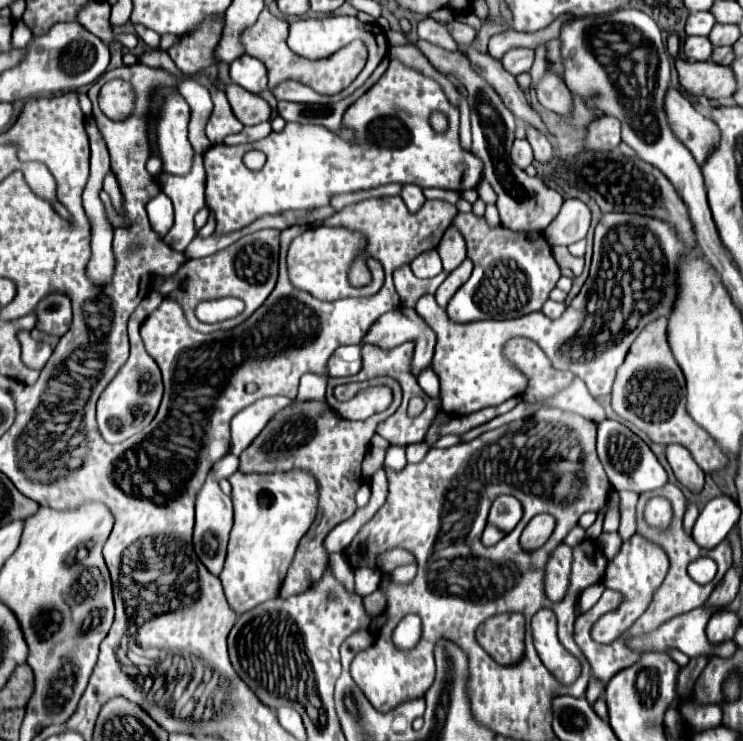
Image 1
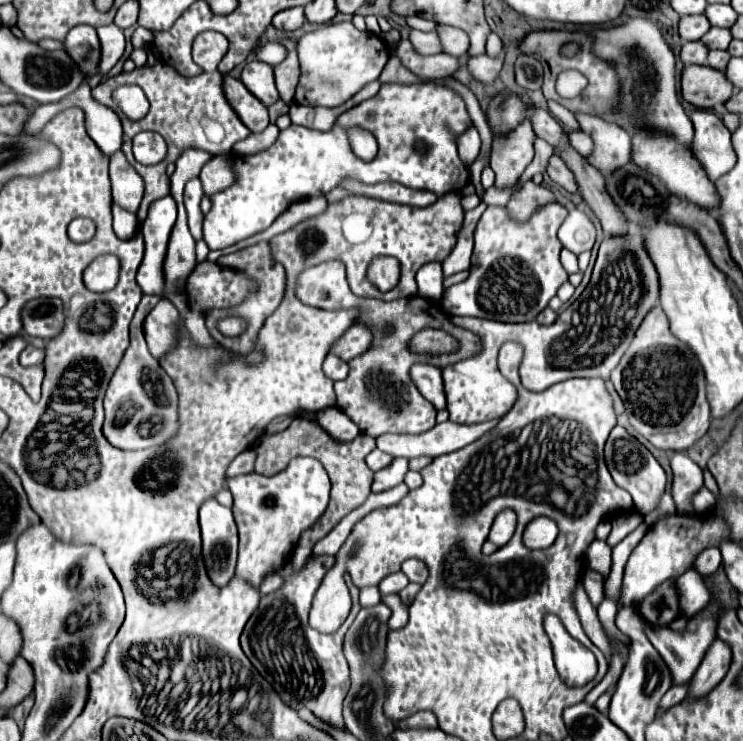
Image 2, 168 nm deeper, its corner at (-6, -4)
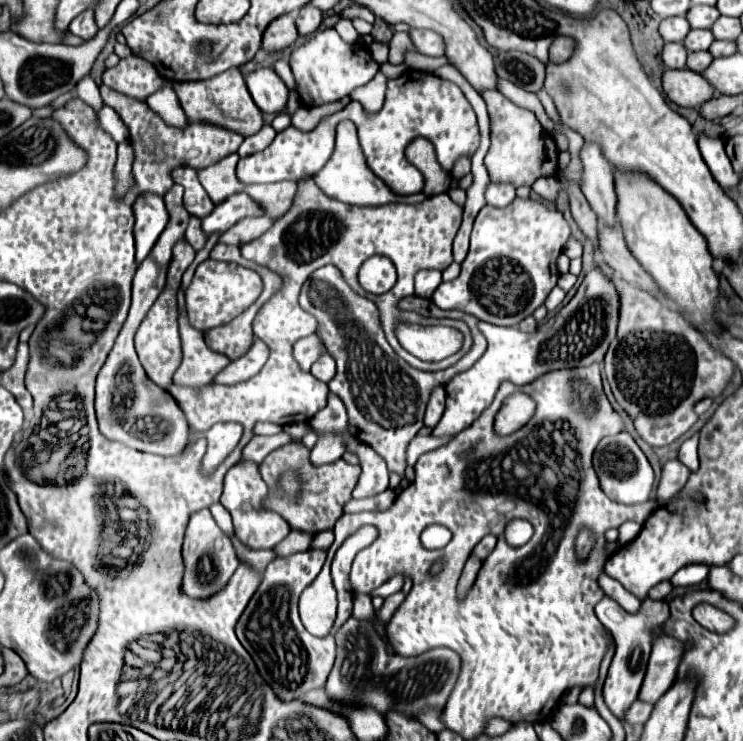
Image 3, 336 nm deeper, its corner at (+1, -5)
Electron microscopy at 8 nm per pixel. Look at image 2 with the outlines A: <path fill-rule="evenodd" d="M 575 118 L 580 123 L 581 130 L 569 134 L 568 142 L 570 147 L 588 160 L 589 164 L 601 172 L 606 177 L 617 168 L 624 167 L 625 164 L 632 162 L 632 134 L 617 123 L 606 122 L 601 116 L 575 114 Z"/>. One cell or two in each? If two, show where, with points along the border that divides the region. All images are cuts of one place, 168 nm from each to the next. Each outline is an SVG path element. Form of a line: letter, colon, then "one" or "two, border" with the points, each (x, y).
A: two, border (581, 130), (590, 137), (593, 143), (591, 152), (584, 158)

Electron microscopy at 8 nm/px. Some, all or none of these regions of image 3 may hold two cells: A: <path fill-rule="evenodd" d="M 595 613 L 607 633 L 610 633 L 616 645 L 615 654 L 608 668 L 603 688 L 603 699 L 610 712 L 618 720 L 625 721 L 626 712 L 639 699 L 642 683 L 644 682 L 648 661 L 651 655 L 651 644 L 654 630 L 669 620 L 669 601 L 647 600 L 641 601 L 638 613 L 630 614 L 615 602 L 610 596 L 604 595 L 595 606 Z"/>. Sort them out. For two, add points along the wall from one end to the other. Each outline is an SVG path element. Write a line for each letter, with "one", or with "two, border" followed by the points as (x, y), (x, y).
A: one

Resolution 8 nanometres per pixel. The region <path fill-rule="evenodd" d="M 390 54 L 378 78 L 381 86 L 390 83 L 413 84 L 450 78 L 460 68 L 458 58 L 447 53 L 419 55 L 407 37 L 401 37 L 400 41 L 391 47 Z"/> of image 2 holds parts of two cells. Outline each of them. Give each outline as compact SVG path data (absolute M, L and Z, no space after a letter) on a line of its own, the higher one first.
M401 37L400 41L391 47L390 54L399 58L408 71L425 81L450 78L460 68L458 58L447 53L419 55L407 37Z
M391 55L381 72L378 81L382 86L390 83L413 84L424 82L425 80L415 76L411 71L408 71L408 69L402 66L399 58Z

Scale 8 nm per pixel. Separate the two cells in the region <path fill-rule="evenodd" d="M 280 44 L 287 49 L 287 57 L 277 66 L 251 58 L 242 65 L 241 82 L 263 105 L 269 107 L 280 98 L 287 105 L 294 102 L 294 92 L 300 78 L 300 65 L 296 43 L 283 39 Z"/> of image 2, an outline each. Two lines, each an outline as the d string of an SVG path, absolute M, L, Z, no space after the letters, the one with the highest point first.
M284 38L280 44L286 47L288 53L282 63L274 66L274 76L281 100L290 106L294 102L294 92L296 92L300 78L300 65L296 53L296 43Z
M251 58L242 67L241 82L263 105L269 107L280 99L279 90L276 87L274 66Z

